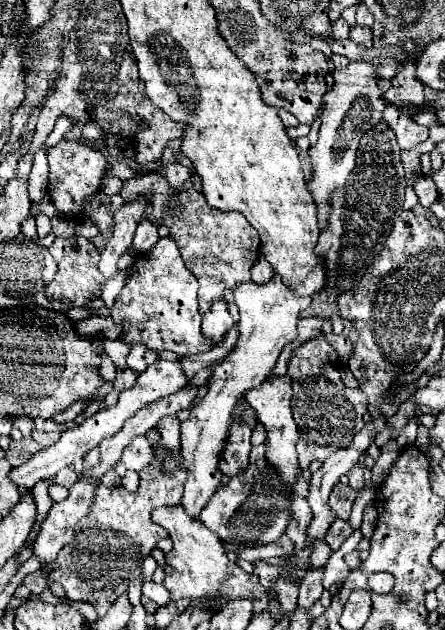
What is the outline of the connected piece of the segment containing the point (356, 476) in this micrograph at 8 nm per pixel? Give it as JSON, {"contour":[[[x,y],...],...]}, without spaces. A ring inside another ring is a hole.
{"contour":[[[354,464],[348,472],[348,478],[350,478],[350,486],[360,492],[360,488],[364,486],[364,472],[362,472],[362,464]]]}

